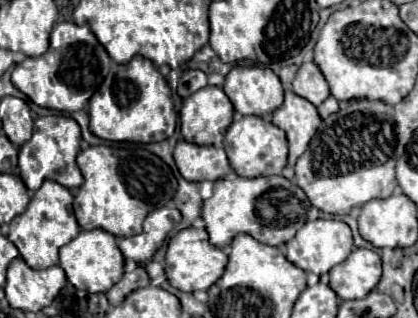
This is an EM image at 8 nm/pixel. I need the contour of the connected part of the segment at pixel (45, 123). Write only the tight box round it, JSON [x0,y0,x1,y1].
[18,115,82,191]

